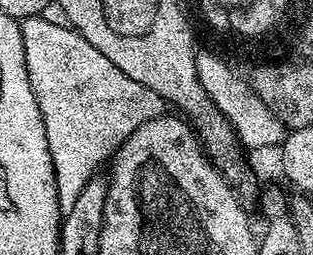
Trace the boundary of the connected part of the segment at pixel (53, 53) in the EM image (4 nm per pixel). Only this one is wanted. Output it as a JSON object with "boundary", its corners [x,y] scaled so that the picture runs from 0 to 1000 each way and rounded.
{"boundary":[[[137,63],[77,75],[64,90],[64,118],[80,176],[96,337],[112,361],[121,420],[131,424],[157,596],[169,612],[188,827],[204,843],[236,812],[236,792],[259,769],[259,749],[284,706],[300,698],[326,627],[351,624],[383,565],[450,486],[518,459],[527,424],[518,388],[486,349],[406,302],[387,267],[374,267],[342,220],[313,204],[236,106],[144,75]]]}

